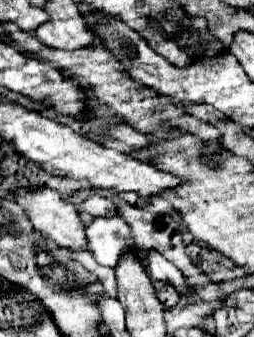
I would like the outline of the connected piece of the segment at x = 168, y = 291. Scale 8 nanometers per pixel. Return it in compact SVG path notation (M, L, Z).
M153 282L153 286L155 286L157 298L159 298L161 304L165 304L165 306L175 306L175 304L179 302L181 294L179 294L179 290L173 288L171 284L165 284L165 282Z

